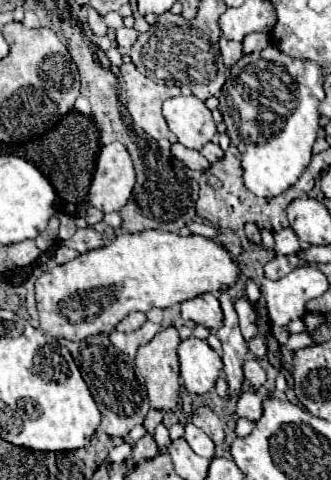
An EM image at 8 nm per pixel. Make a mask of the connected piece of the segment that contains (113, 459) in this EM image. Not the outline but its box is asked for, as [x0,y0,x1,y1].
[108,443,132,463]

